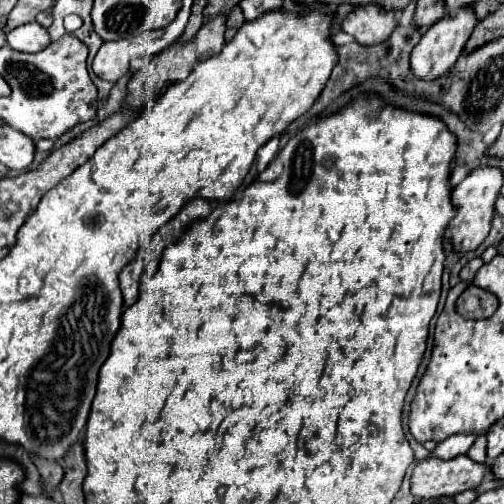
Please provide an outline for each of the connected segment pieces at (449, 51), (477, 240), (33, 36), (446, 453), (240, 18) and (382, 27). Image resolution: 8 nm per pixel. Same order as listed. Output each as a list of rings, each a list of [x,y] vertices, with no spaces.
[[[458,11],[458,15],[454,19],[446,17],[446,19],[440,19],[434,27],[430,27],[410,55],[410,69],[414,71],[414,75],[424,81],[432,81],[432,79],[442,77],[460,57],[474,25],[476,25],[474,11]]]
[[[478,167],[474,169],[452,193],[452,203],[456,207],[456,217],[450,221],[446,229],[446,237],[452,243],[454,253],[466,253],[480,247],[490,231],[490,223],[494,217],[494,203],[498,199],[502,187],[502,171],[496,167]]]
[[[26,23],[22,27],[16,27],[6,35],[6,41],[12,49],[16,51],[26,51],[26,53],[38,53],[44,47],[50,45],[50,35],[48,31],[38,25],[38,23]]]
[[[468,433],[468,435],[452,435],[448,439],[438,443],[429,457],[449,460],[458,455],[466,455],[468,449],[472,447],[472,443],[476,441],[476,437],[478,435],[474,435],[474,433]]]
[[[234,7],[234,11],[230,13],[230,17],[228,17],[228,21],[226,21],[226,41],[230,41],[230,39],[236,35],[236,31],[242,27],[244,21],[246,21],[246,19],[244,19],[244,15],[242,15],[242,9],[240,9],[240,7]]]
[[[364,5],[354,7],[354,11],[342,21],[340,29],[352,35],[360,45],[378,45],[390,37],[390,31],[394,31],[396,23],[398,17],[392,11],[382,11],[378,5]]]

